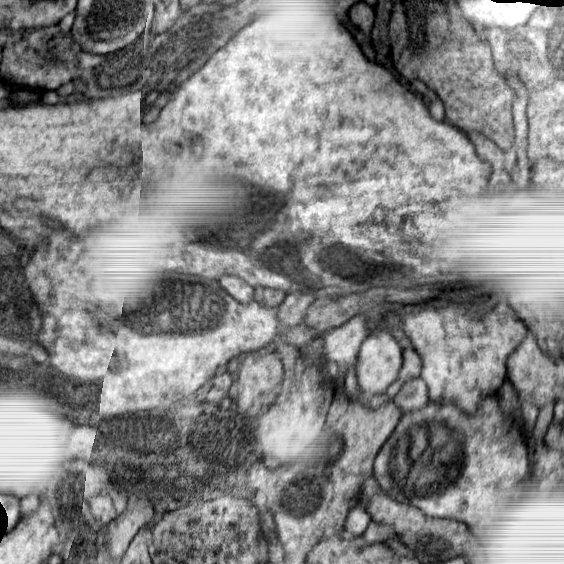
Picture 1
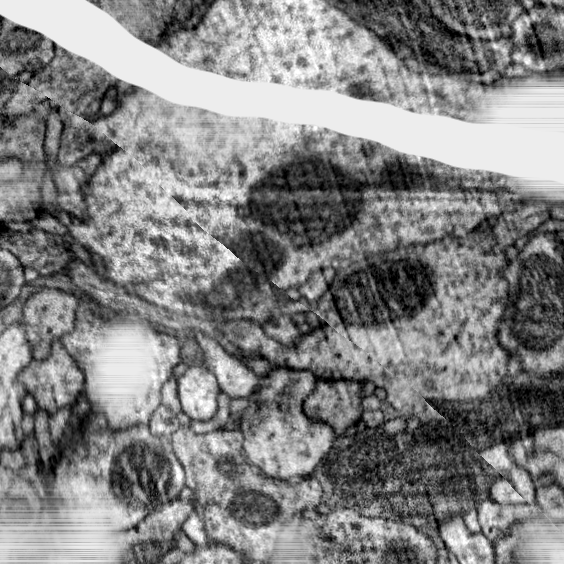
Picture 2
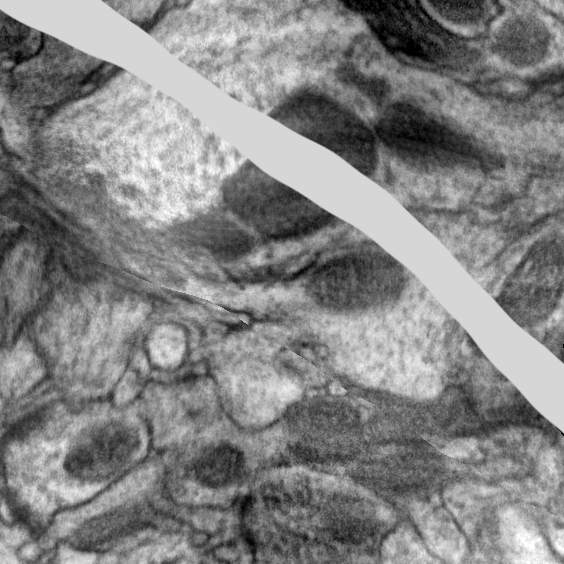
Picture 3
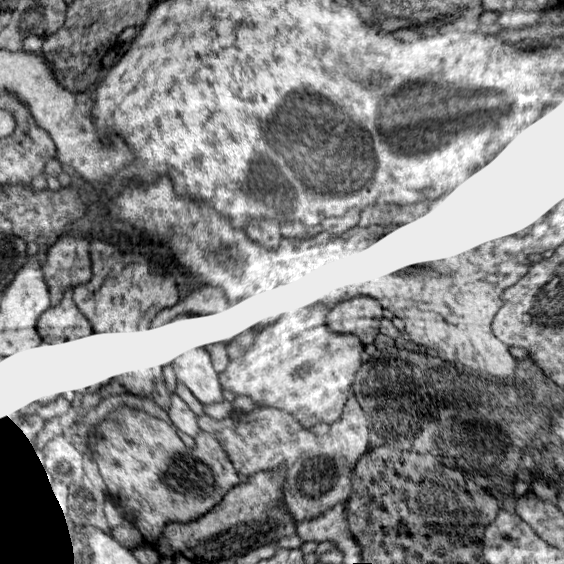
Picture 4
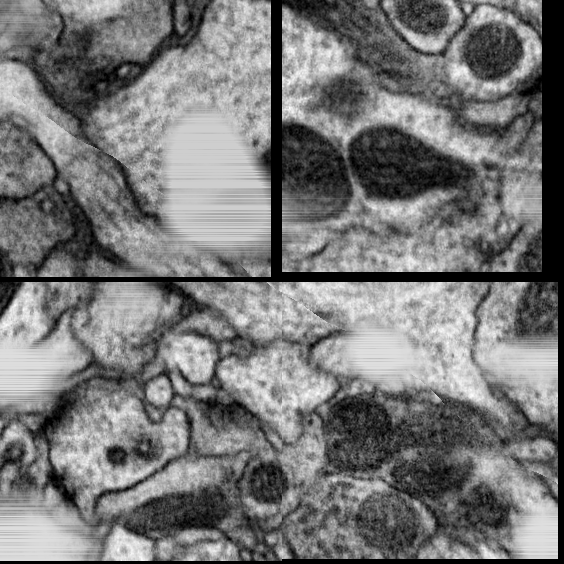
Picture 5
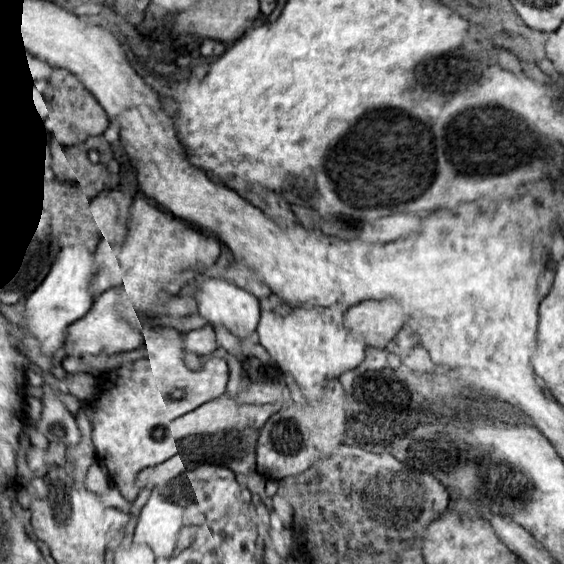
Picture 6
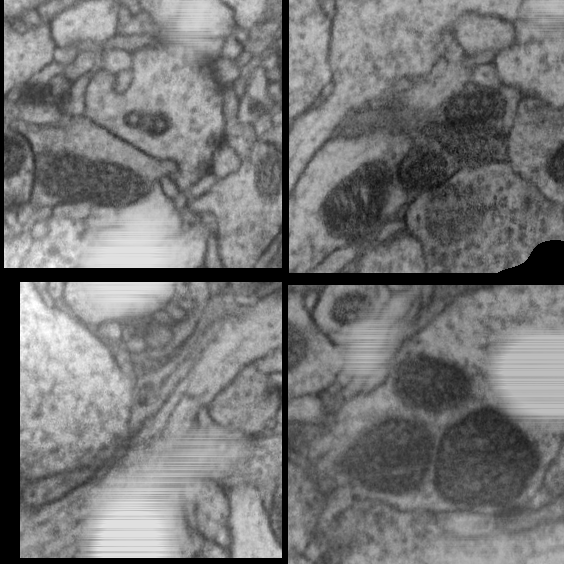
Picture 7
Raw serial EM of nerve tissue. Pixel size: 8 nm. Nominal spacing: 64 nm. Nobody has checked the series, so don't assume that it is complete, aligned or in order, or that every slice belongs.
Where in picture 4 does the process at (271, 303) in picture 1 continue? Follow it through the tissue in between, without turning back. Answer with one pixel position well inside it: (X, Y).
(294, 232)

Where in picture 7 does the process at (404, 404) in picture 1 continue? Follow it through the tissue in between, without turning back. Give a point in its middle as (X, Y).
(114, 60)

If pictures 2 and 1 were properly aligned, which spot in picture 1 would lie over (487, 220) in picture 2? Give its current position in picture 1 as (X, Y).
(53, 216)

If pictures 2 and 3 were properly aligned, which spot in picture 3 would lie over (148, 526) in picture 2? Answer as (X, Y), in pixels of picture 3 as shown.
(107, 499)

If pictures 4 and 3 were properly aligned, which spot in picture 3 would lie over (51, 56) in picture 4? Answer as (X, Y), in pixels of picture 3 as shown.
(19, 77)

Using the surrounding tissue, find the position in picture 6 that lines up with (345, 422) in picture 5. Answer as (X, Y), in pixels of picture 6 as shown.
(365, 393)

